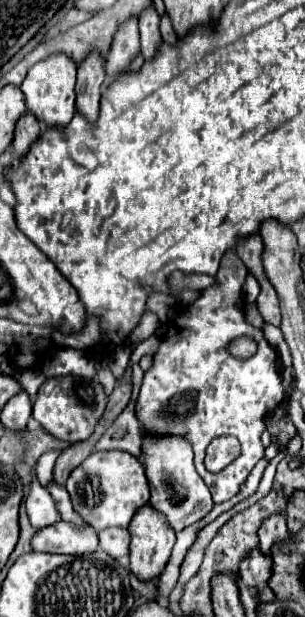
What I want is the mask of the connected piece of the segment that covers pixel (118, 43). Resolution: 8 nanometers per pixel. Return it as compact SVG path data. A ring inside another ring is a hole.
M130 17L126 23L118 27L114 33L110 51L106 55L106 73L108 79L128 71L130 61L140 51L140 37L138 37L138 19Z

